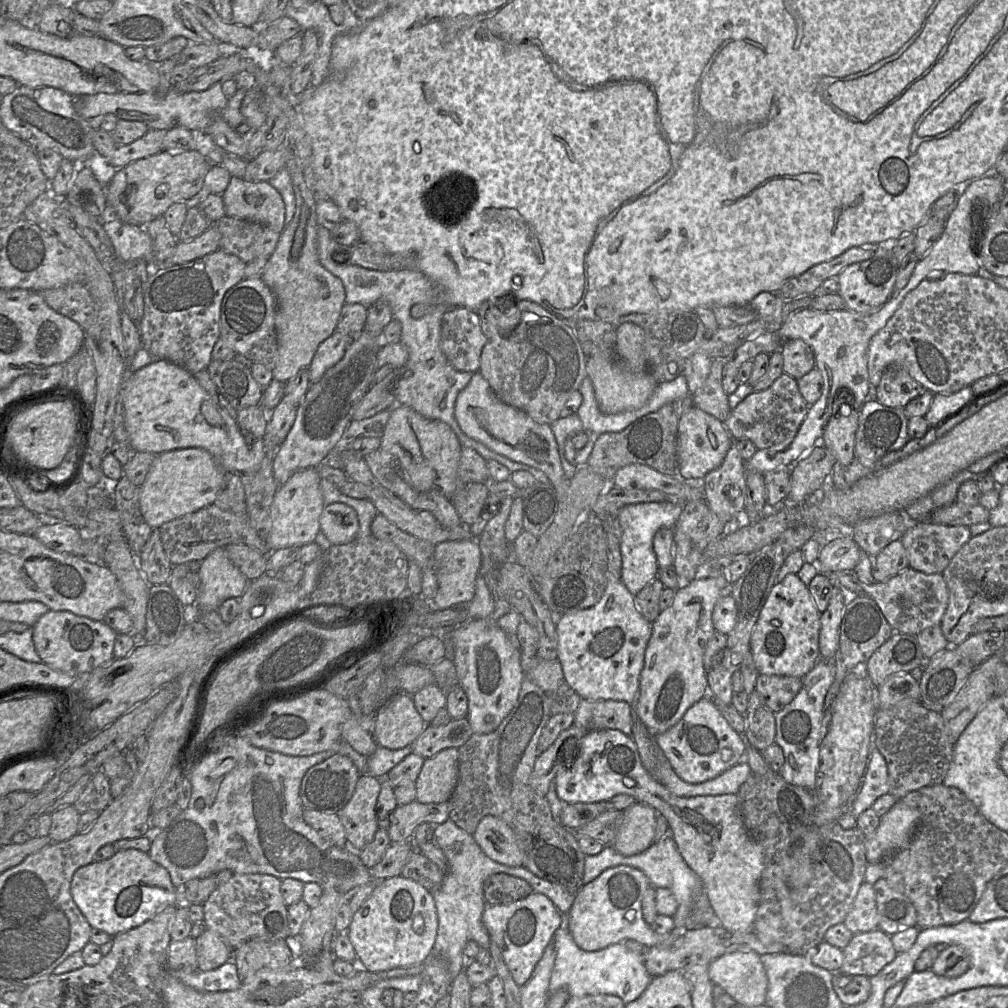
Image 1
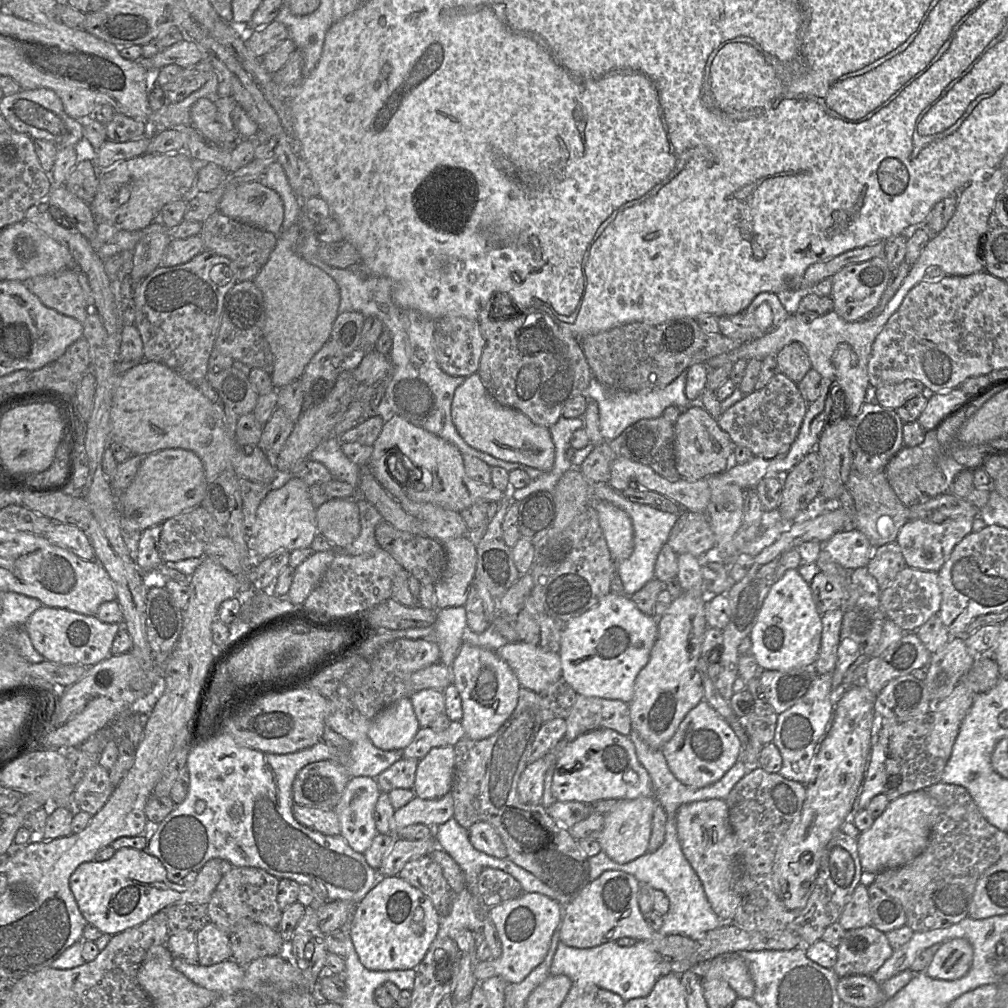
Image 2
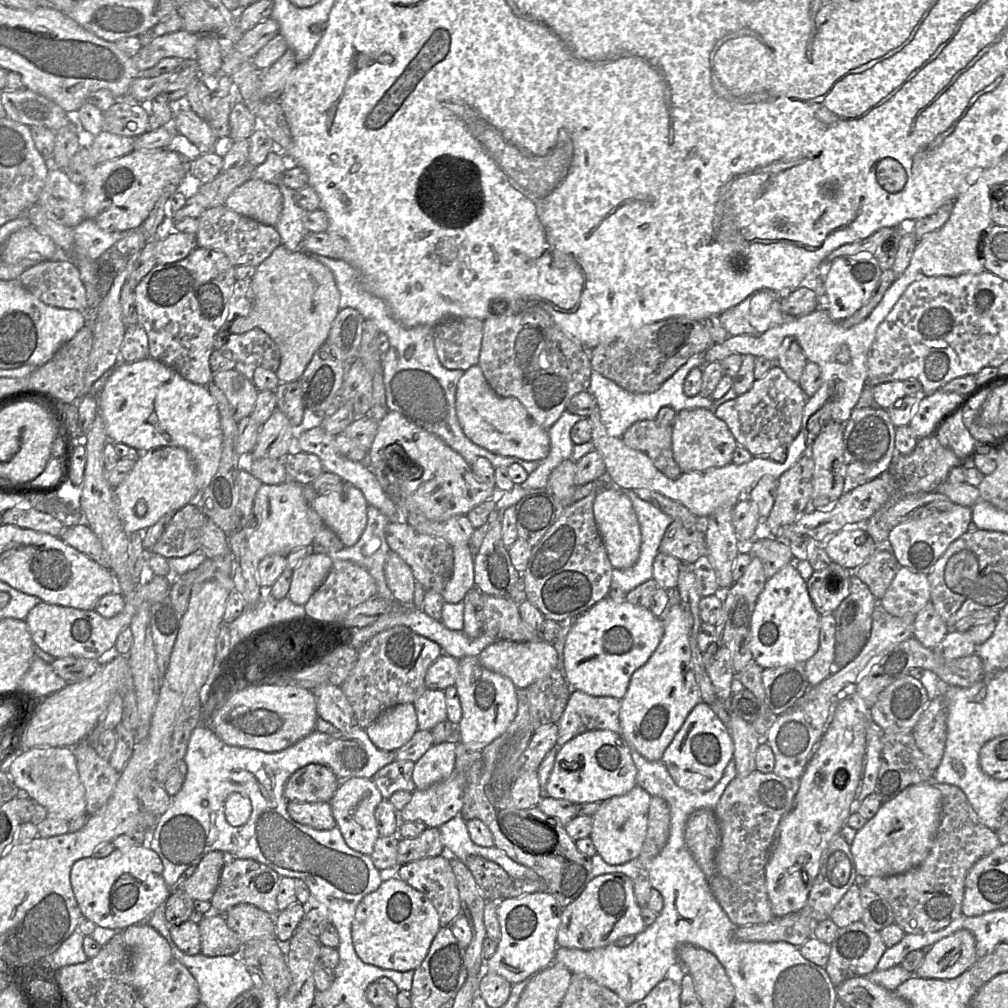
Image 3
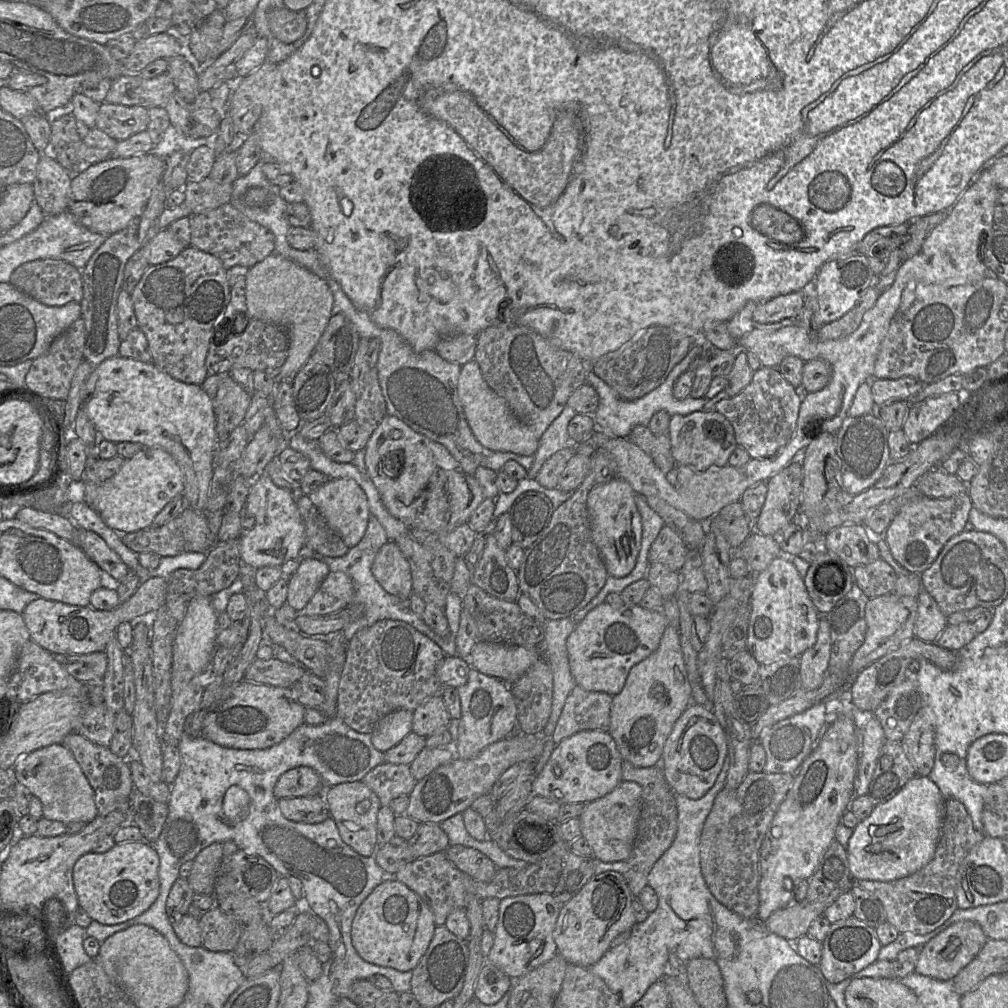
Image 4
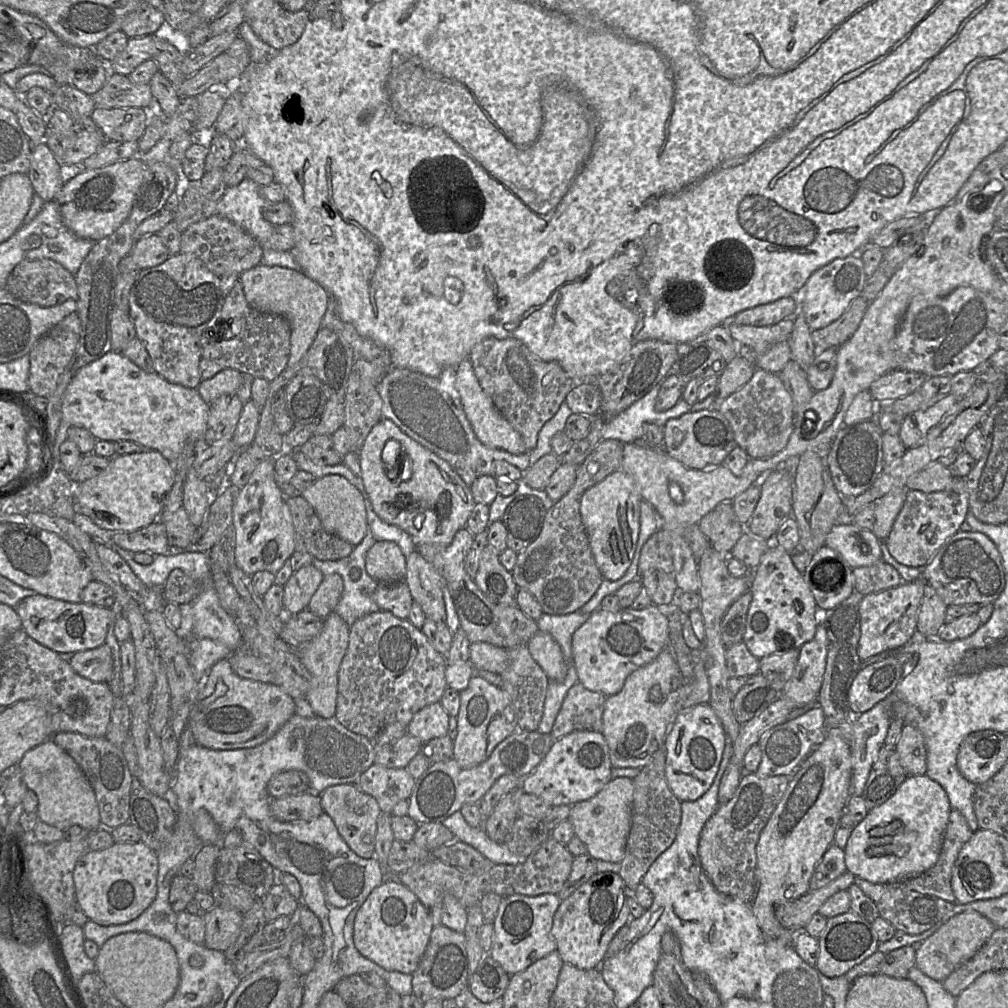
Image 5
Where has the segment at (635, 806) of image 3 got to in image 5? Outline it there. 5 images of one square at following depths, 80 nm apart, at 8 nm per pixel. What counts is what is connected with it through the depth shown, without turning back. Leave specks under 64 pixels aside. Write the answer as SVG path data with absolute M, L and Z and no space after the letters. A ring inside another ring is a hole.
M612 778L596 795L571 805L568 820L572 823L575 836L582 840L596 860L620 863L631 828L634 785L632 778Z

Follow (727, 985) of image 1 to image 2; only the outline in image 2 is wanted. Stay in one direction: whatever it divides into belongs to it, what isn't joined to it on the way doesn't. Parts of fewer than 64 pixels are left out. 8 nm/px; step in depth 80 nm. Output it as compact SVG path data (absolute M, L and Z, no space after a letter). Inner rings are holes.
M722 954L699 963L690 970L701 978L724 980L735 991L738 998L753 997L754 982L747 964L739 954Z

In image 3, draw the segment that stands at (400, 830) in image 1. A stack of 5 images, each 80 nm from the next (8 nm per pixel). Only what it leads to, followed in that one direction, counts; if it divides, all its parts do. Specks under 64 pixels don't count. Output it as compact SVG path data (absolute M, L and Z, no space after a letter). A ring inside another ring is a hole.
M454 771L449 778L432 785L428 789L415 789L409 803L398 812L400 822L421 821L427 828L439 828L460 813L463 806L465 784L464 774Z

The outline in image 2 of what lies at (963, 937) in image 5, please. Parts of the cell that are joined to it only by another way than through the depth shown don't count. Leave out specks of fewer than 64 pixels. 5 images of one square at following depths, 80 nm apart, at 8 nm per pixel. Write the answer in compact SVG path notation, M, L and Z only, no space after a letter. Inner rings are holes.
M964 938L943 942L925 973L931 978L955 980L970 970L974 958L972 944Z

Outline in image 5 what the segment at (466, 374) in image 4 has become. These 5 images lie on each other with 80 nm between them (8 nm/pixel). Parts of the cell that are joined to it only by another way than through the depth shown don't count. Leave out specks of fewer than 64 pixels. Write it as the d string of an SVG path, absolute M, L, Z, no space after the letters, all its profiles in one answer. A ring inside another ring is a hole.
M466 358L456 367L455 387L459 393L464 412L476 437L486 446L505 450L512 454L528 452L522 436L511 426L495 407L492 399L482 389L471 363Z

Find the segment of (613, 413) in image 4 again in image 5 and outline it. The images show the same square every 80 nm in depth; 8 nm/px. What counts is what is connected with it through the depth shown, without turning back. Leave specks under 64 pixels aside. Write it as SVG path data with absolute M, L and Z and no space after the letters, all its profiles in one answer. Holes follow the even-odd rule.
M657 384L626 410L604 422L601 429L602 439L619 440L624 444L640 443L644 441L643 424L656 424L664 428L669 419L678 418L691 411L692 406L681 397L672 408L657 412L655 401L659 389L660 385Z

